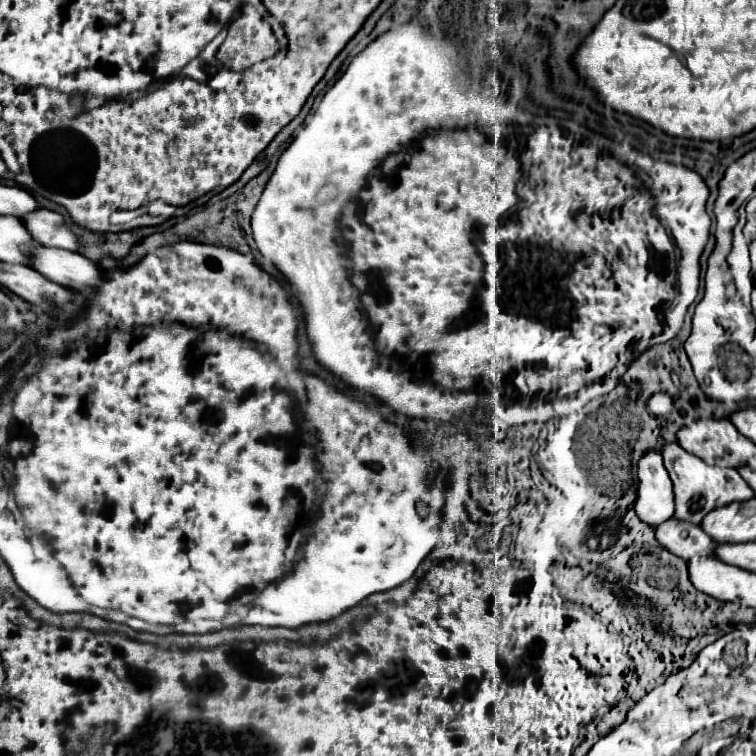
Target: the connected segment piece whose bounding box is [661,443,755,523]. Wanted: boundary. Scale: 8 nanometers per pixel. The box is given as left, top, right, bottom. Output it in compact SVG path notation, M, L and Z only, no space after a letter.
M677 443L663 445L661 453L665 459L665 469L669 471L671 481L673 481L675 517L677 519L701 523L701 519L715 507L729 505L733 501L747 501L755 495L753 489L749 489L749 485L741 479L741 475L735 469L721 469L721 467L709 465L709 463L701 461L699 457L693 457L693 453L681 449L681 445L677 445Z

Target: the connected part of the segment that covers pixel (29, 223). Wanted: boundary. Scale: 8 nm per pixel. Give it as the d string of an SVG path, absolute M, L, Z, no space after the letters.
M35 209L21 219L25 229L33 233L33 239L45 247L61 247L67 251L77 251L79 241L63 223L63 217L49 209Z

